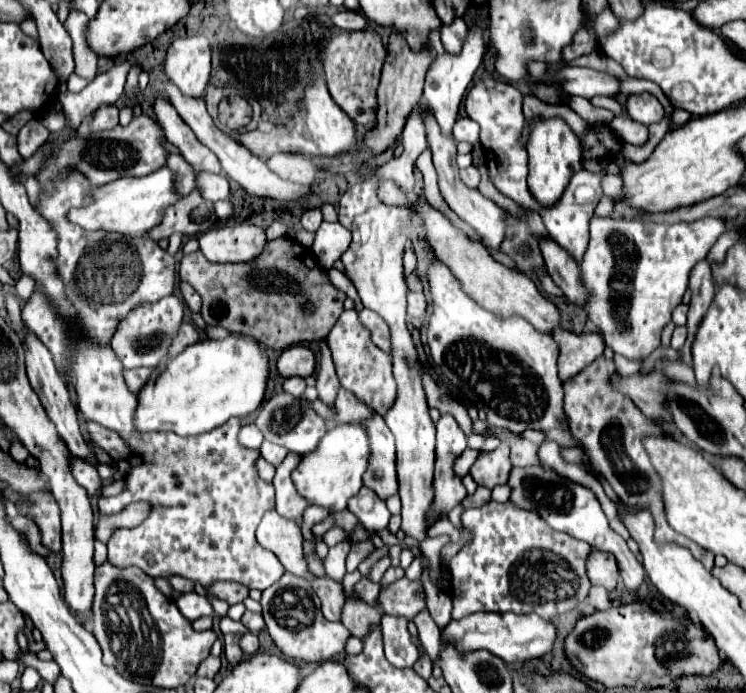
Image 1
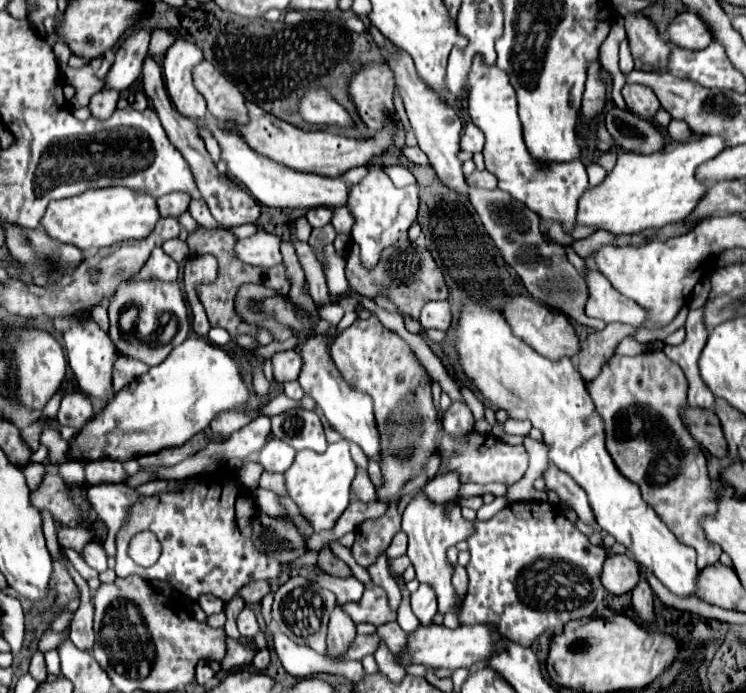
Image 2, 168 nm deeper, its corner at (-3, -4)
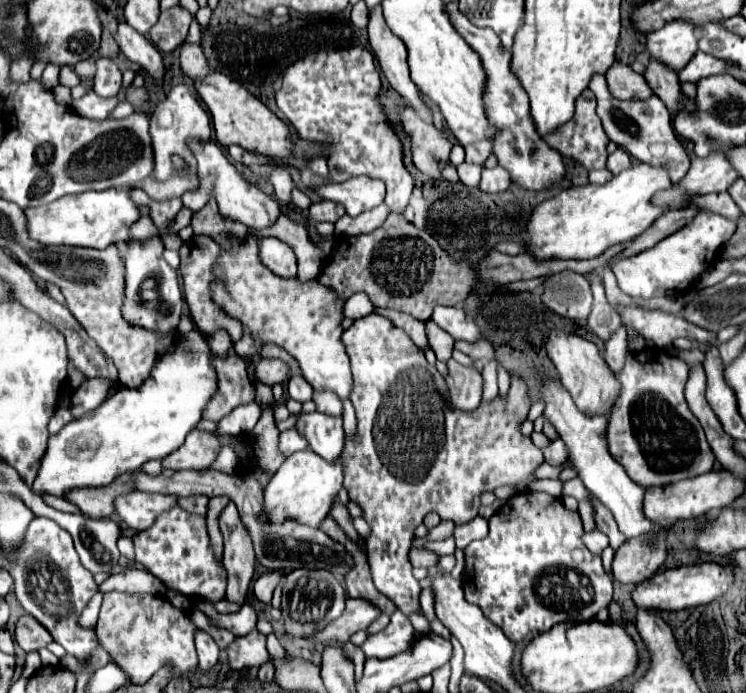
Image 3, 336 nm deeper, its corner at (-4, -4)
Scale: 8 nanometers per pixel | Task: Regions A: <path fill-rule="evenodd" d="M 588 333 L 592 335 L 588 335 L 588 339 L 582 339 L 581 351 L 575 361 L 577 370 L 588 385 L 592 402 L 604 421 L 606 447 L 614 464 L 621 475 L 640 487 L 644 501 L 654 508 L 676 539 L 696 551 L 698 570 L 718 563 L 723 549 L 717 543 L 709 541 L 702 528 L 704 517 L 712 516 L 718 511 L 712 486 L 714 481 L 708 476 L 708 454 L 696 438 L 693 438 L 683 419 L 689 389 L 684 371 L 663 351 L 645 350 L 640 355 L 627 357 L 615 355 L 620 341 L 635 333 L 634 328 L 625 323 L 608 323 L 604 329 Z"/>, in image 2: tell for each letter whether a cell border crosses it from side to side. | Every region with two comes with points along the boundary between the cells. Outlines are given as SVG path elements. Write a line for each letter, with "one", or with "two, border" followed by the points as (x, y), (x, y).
A: two, border (614, 355), (600, 370), (587, 384)

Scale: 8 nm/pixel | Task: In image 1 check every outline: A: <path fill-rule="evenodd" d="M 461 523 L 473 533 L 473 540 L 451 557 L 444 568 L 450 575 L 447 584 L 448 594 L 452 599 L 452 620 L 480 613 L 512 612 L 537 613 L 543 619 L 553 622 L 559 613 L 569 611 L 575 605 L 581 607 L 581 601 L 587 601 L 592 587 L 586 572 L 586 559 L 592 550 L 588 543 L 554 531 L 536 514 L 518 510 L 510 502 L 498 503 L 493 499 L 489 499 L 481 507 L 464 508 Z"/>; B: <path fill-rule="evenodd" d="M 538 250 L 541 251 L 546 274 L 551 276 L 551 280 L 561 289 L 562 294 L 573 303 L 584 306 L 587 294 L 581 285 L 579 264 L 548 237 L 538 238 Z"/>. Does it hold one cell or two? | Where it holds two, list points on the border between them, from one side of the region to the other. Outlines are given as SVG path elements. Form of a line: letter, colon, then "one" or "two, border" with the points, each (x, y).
A: one
B: one

